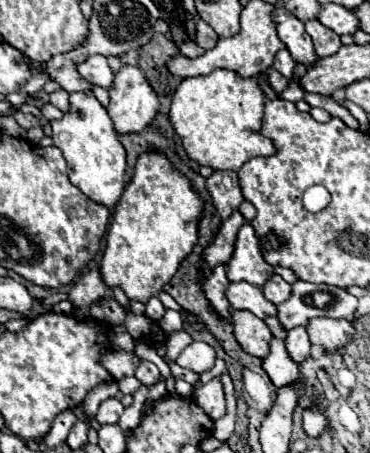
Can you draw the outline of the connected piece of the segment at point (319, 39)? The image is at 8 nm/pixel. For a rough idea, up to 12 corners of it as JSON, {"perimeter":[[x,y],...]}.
{"perimeter":[[317,18],[305,20],[319,58],[341,48],[339,35],[325,28]]}

